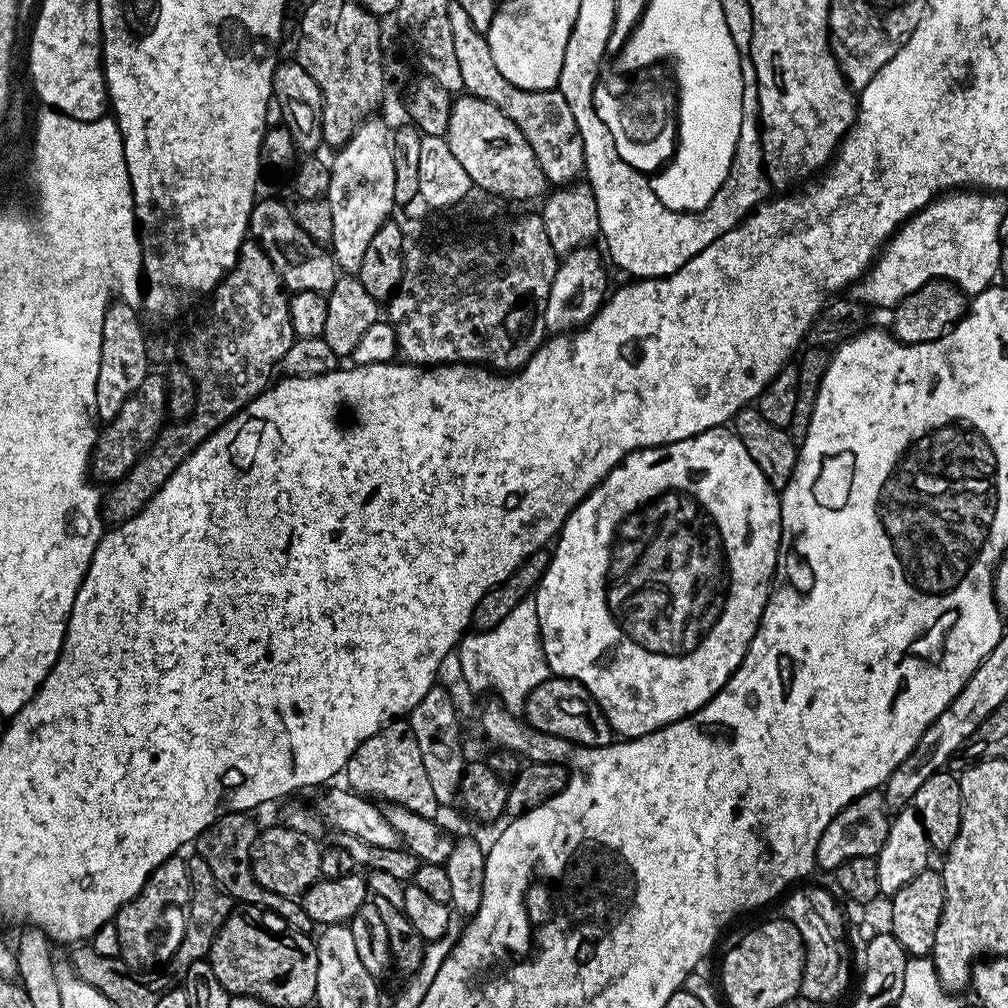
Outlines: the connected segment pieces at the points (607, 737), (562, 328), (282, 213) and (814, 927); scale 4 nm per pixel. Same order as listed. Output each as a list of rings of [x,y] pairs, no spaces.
[[[551,678],[533,690],[522,711],[523,719],[531,728],[568,740],[574,746],[601,748],[613,743],[614,733],[604,711],[596,705],[596,700],[577,680]]]
[[[576,248],[557,263],[554,282],[544,307],[544,326],[549,333],[564,334],[587,324],[609,295],[608,272],[604,269],[606,260],[601,249],[597,248]]]
[[[257,199],[248,219],[248,231],[251,239],[270,258],[274,270],[280,275],[281,284],[289,293],[314,290],[327,294],[336,284],[338,269],[331,251],[305,234],[302,226],[298,226],[292,217],[292,209],[287,203],[284,205],[280,200]]]
[[[800,888],[797,892],[789,891],[783,897],[784,912],[783,919],[792,921],[792,924],[802,934],[804,943],[804,969],[802,970],[802,982],[800,983],[800,996],[806,1000],[812,1000],[818,1006],[824,1006],[831,1000],[836,1000],[848,988],[848,979],[852,976],[852,968],[848,965],[848,940],[844,937],[846,921],[841,905],[836,905],[836,900],[824,888]]]

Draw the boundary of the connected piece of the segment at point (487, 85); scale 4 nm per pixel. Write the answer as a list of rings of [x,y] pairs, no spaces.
[[[455,2],[449,3],[448,12],[458,67],[462,70],[463,91],[469,96],[477,96],[498,106],[498,110],[502,110],[502,114],[506,114],[506,118],[510,118],[510,122],[514,122],[514,126],[522,130],[526,142],[530,142],[530,150],[534,150],[534,158],[538,158],[538,166],[549,185],[567,186],[573,183],[579,177],[576,175],[584,172],[584,147],[578,134],[578,126],[574,122],[574,114],[570,110],[570,102],[566,102],[566,98],[558,90],[522,90],[514,86],[514,82],[506,82],[506,78],[502,78],[502,73],[498,71],[498,66],[494,66],[494,57],[490,55],[487,35],[474,30],[474,24],[470,22],[462,6],[458,6]]]

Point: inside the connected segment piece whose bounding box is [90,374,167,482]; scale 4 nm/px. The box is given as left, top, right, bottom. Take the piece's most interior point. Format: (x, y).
(121, 442)

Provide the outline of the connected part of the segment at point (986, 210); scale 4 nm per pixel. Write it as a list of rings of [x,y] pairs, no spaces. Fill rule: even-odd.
[[[952,190],[936,197],[922,211],[901,224],[884,245],[879,256],[872,261],[872,267],[851,285],[851,299],[865,305],[891,310],[914,290],[931,280],[949,280],[964,291],[965,296],[975,298],[979,292],[987,293],[1000,276],[1000,227],[1006,214],[1005,197],[987,190]]]

